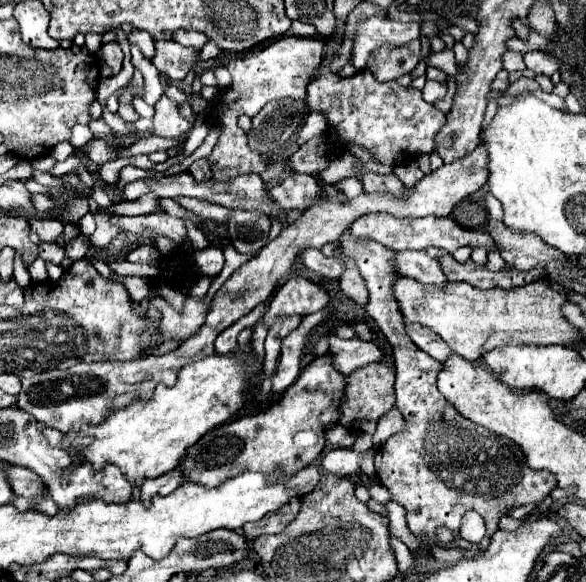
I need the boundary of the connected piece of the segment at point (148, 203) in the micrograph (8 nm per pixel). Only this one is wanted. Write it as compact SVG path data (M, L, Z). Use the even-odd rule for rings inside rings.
M146 194L134 202L118 202L108 209L99 208L102 213L122 214L122 216L138 216L158 212L158 198L154 194Z

